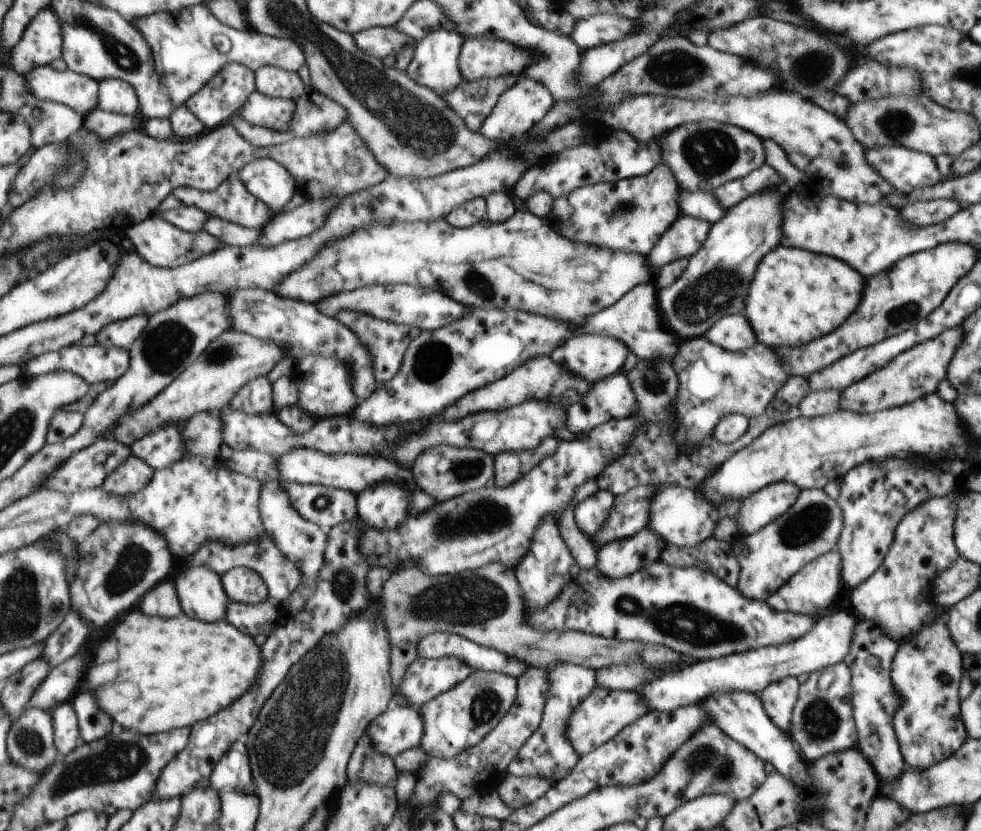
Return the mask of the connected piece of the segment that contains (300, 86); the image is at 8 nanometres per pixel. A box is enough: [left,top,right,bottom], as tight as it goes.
[257,65,306,100]

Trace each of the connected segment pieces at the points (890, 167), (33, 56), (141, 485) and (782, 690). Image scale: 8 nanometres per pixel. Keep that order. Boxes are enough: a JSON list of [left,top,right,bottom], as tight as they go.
[[866,146,944,194],[11,8,64,76],[104,455,157,496],[761,677,798,734]]

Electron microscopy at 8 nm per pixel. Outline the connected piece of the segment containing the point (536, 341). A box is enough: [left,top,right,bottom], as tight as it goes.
[352,308,576,426]

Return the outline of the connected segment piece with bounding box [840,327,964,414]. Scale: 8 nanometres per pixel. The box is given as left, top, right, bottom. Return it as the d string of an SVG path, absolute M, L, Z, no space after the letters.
M961 327L941 332L936 338L926 340L898 354L888 364L845 388L841 395L841 410L860 414L874 413L920 401L922 397L936 393L936 388L949 374L950 361L962 346L964 332Z

